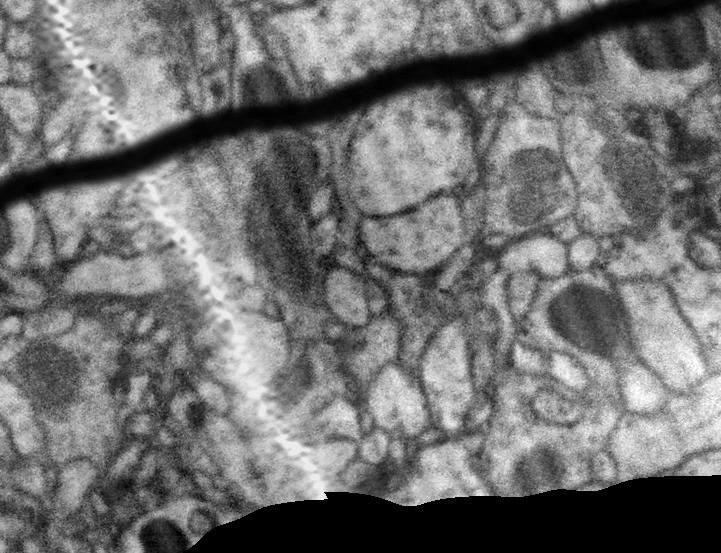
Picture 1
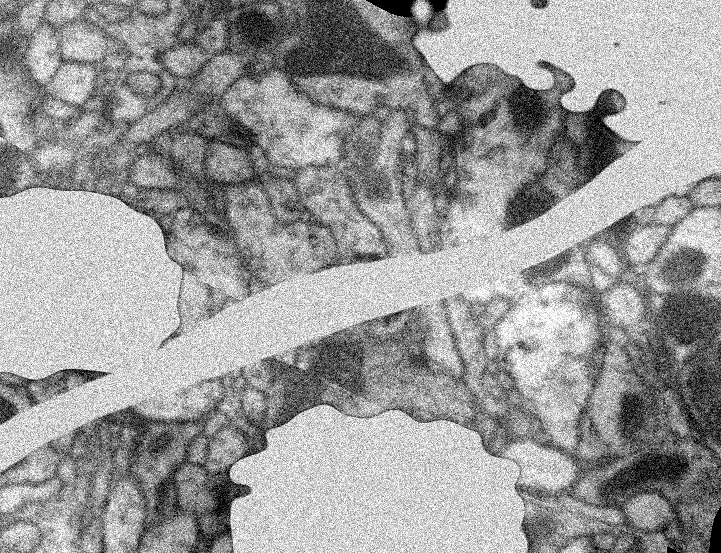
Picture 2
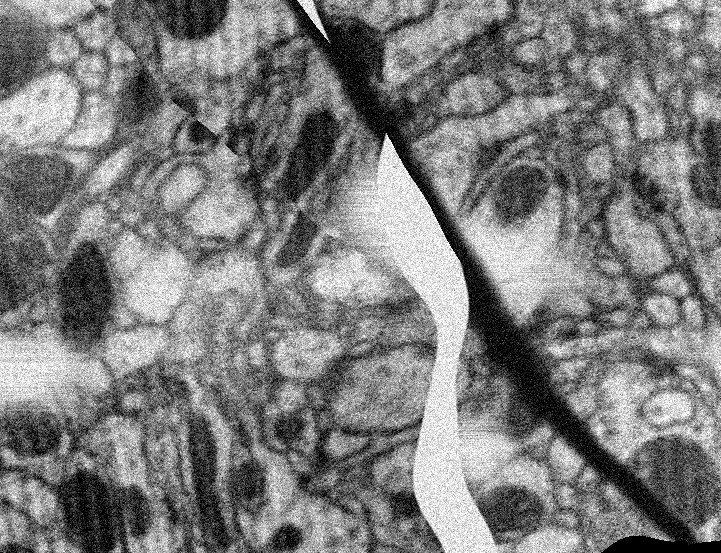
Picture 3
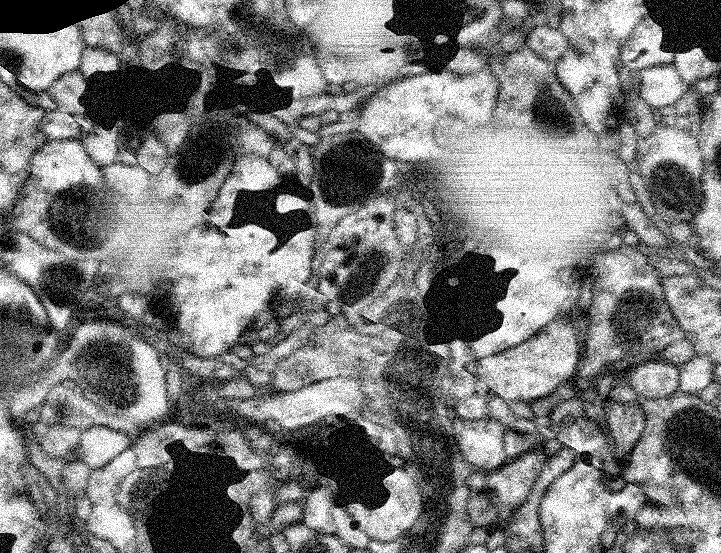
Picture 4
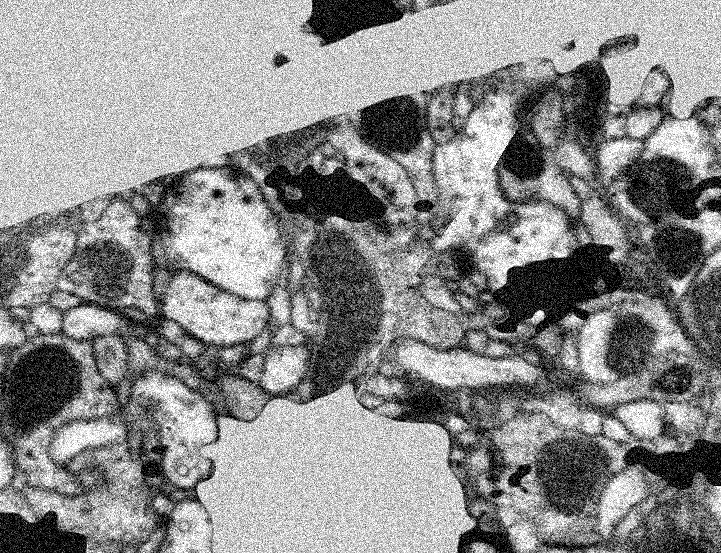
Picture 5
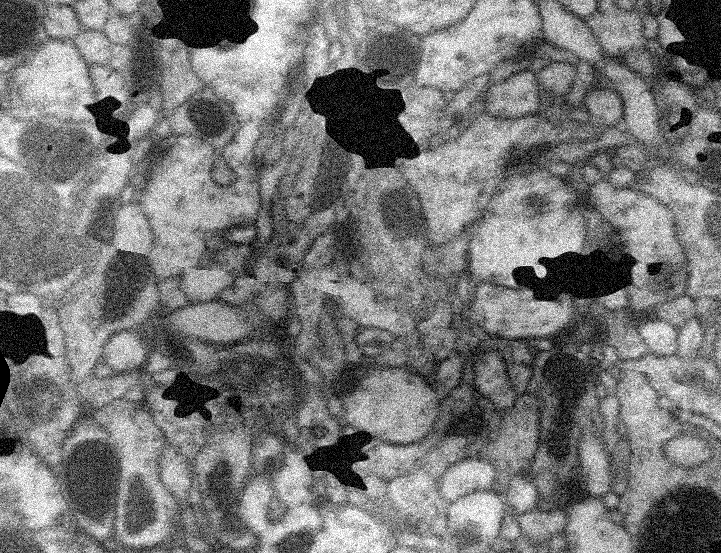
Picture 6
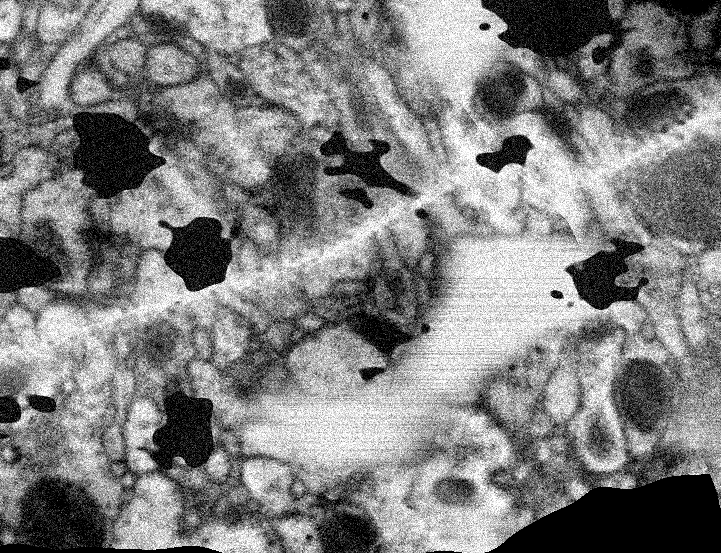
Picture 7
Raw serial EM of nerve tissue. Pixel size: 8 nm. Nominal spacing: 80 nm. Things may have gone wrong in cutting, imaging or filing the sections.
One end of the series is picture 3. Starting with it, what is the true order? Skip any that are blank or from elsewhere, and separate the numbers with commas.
3, 6, 7, 2, 1, 5, 4

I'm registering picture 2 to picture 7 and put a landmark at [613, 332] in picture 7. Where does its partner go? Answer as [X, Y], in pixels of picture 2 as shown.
[606, 547]

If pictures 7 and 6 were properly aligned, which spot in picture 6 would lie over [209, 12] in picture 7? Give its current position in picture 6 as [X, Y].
[472, 45]

